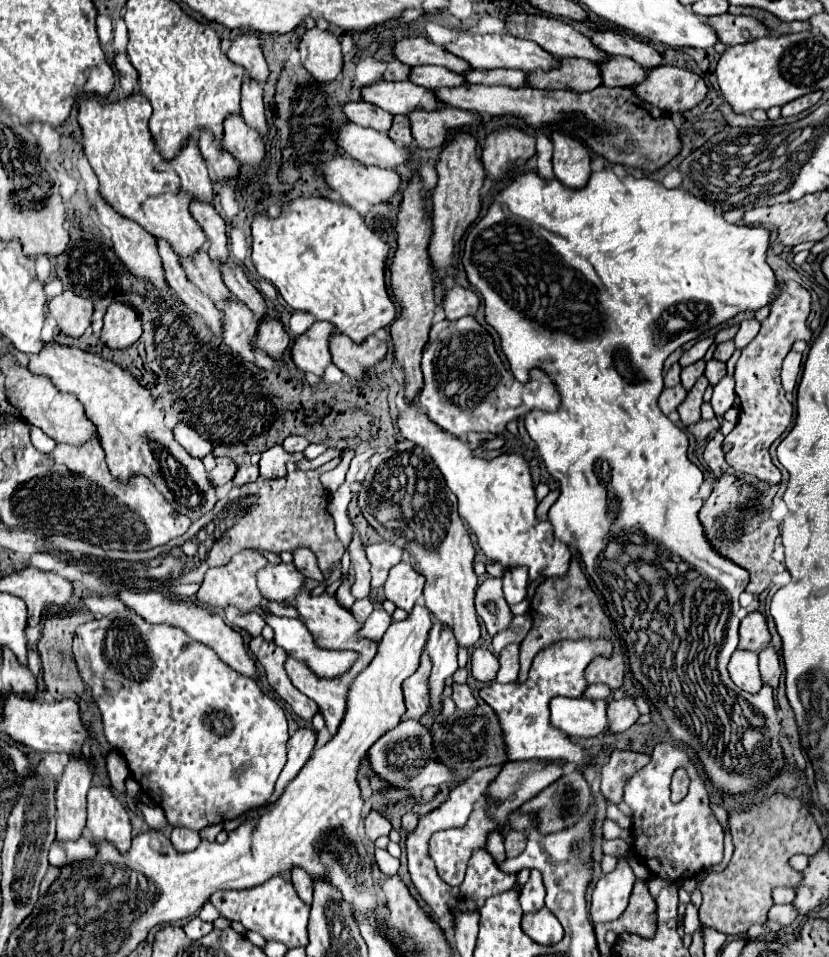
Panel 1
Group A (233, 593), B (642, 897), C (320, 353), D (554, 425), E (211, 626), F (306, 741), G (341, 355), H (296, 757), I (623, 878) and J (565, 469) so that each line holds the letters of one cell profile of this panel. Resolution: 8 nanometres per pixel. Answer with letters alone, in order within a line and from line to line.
A
B
C
D J
E
F H
G
I

